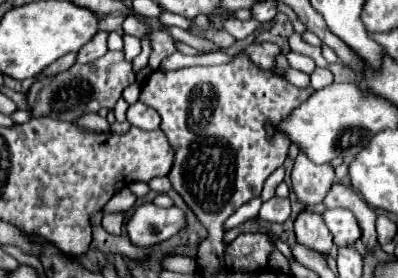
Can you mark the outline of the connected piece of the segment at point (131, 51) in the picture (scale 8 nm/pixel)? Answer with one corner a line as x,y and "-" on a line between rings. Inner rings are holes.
124,35
124,55
128,57
128,61
132,61
138,53
140,53
138,39
132,37
132,35

